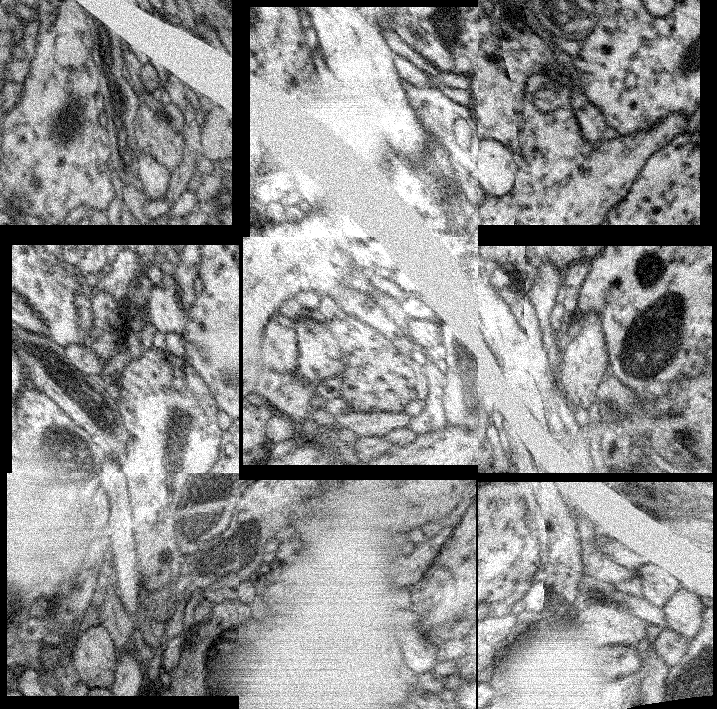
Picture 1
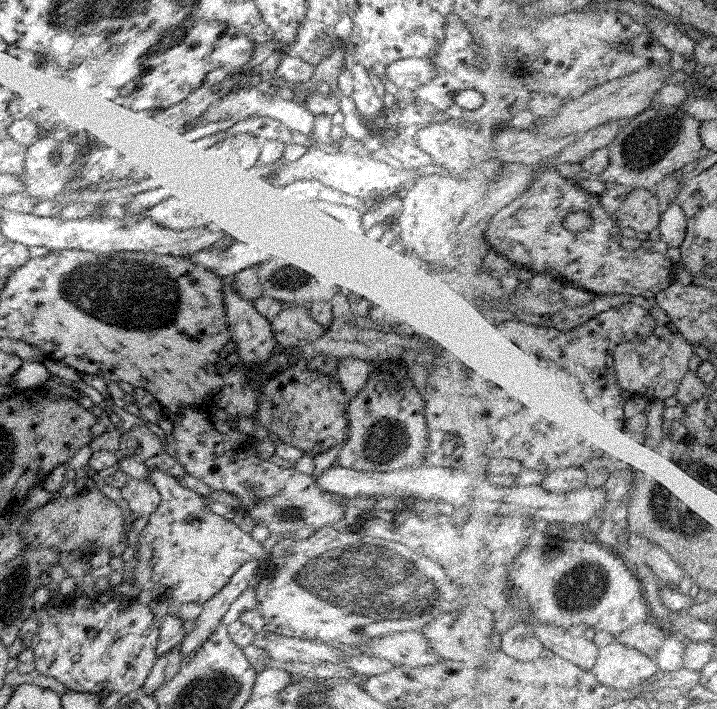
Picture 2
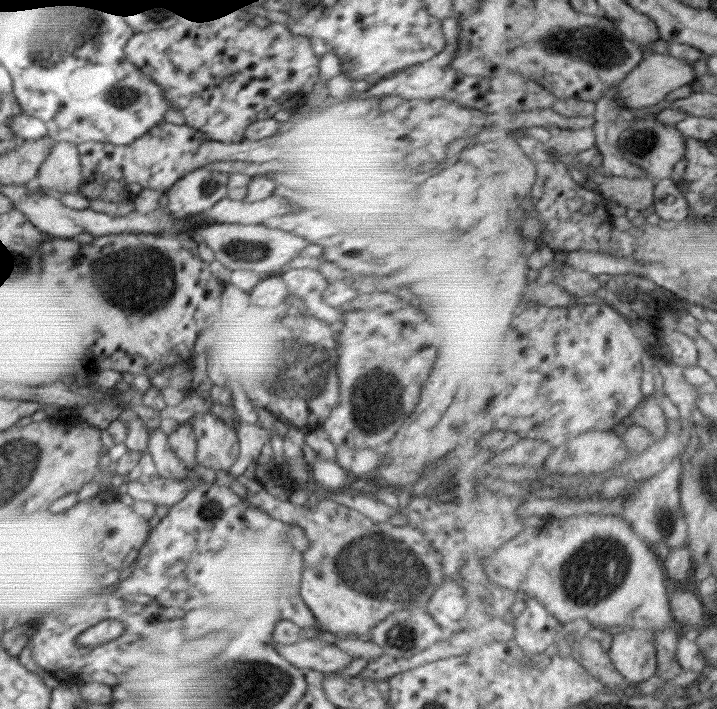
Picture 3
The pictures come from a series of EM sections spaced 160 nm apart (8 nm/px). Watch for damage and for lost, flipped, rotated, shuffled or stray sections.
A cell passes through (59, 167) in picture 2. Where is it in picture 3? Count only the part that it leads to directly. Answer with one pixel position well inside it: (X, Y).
(60, 173)

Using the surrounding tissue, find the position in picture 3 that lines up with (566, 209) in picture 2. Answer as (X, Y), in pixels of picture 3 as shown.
(575, 199)

